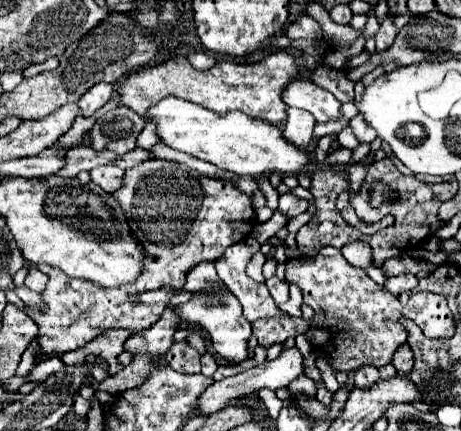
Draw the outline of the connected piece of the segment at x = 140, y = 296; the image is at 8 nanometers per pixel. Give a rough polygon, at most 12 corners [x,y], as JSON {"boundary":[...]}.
{"boundary":[[212,261],[186,273],[182,289],[134,293],[140,303],[170,303],[182,323],[200,327],[228,363],[248,359],[252,327],[220,285]]}

